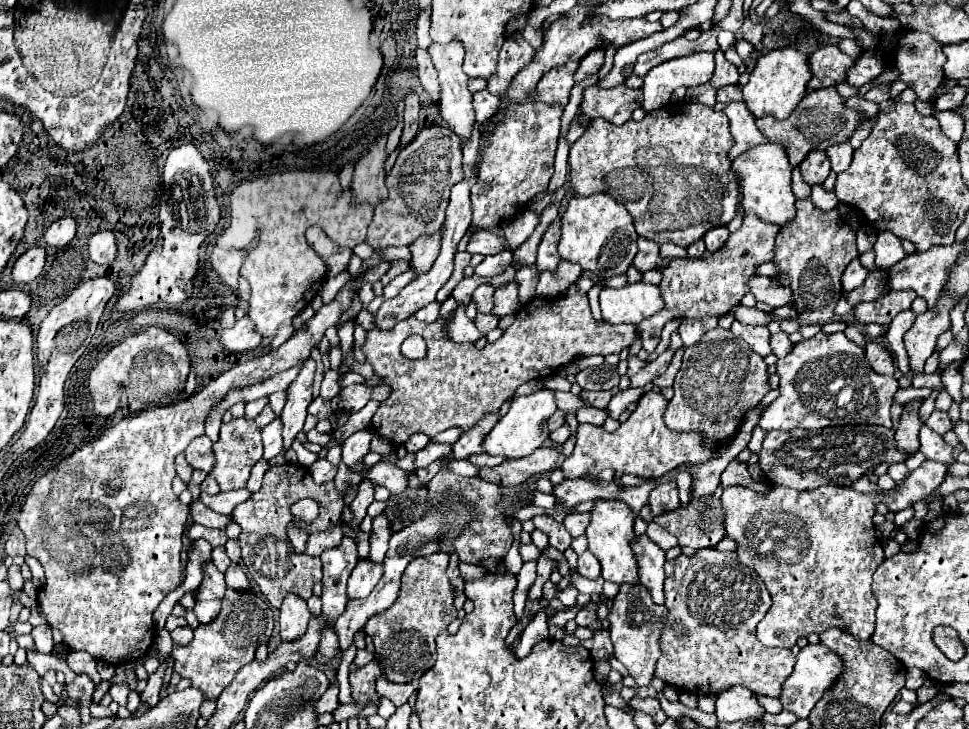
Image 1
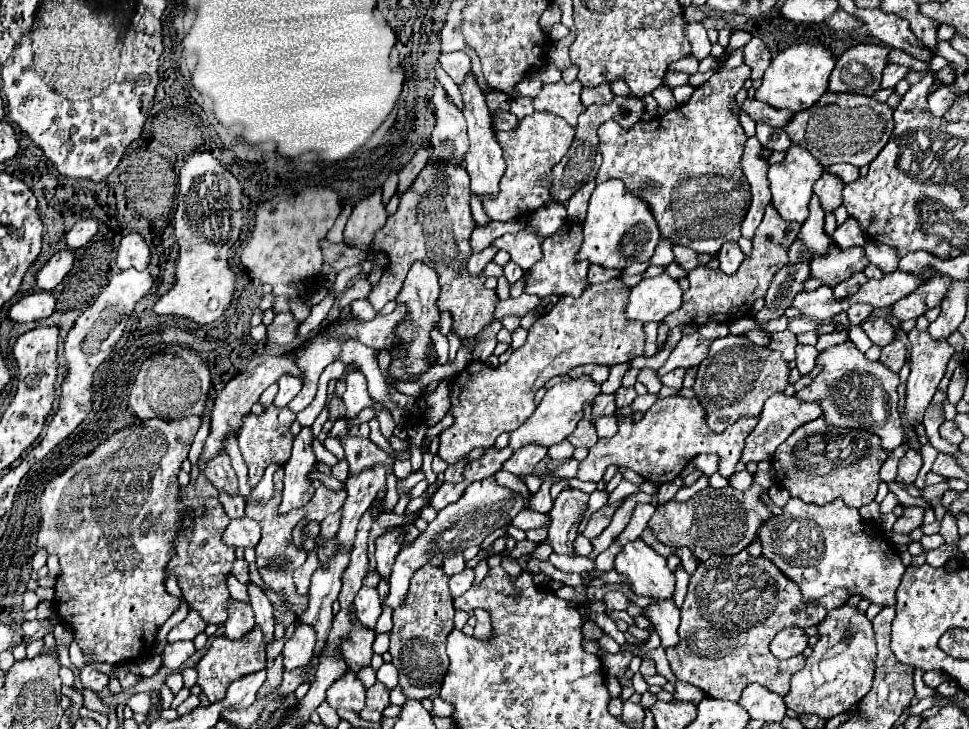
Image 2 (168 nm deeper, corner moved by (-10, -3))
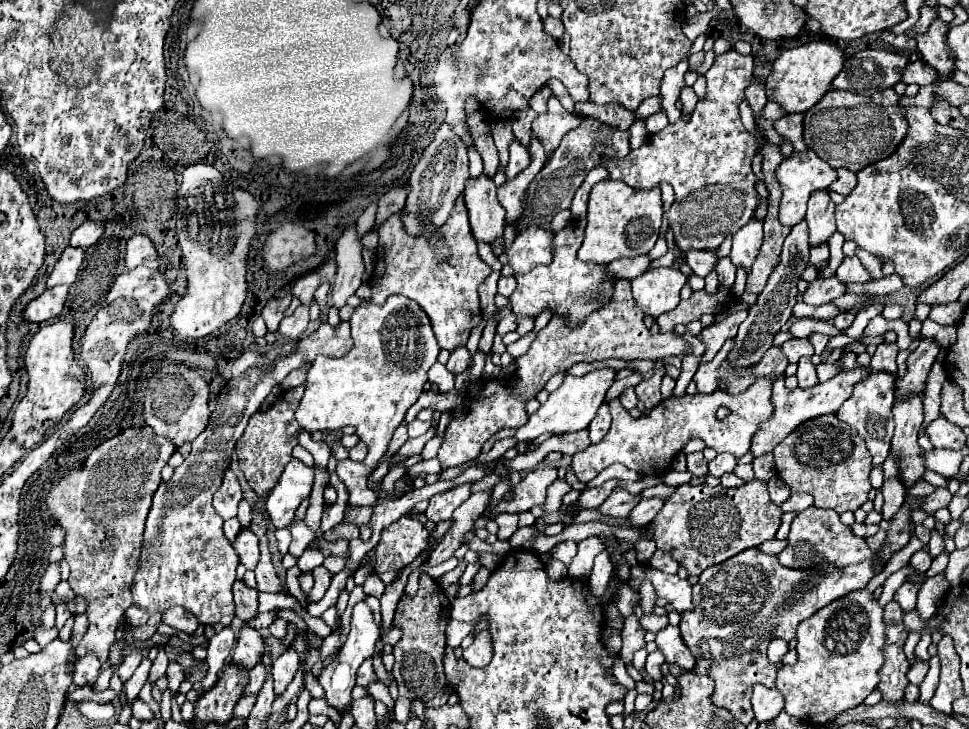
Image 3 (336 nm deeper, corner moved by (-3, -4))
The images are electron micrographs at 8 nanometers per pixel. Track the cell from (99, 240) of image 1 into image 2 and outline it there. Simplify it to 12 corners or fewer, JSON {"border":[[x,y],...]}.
{"border":[[140,233],[122,239],[118,269],[144,271],[150,247]]}

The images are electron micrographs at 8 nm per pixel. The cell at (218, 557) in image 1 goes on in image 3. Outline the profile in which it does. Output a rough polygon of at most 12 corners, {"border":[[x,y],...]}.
{"border":[[235,580],[235,614],[249,620],[257,614],[257,590]]}

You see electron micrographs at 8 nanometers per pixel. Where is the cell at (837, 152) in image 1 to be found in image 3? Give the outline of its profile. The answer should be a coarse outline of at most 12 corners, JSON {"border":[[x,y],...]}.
{"border":[[837,170],[829,190],[849,194],[857,184],[851,170]]}

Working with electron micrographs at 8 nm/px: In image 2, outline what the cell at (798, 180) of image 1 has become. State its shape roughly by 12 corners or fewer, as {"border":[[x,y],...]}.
{"border":[[818,197],[788,249],[788,263],[774,275],[754,315],[764,327],[792,307],[812,277],[810,263],[826,255]]}

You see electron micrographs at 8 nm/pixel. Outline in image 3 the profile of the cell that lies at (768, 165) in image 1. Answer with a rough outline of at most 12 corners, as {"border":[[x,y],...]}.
{"border":[[813,150],[775,170],[783,190],[779,222],[795,226],[809,194],[829,188],[835,170]]}

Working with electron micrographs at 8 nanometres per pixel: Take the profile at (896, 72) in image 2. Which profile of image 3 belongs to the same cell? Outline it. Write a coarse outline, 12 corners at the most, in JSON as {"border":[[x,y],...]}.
{"border":[[909,62],[903,70],[905,84],[933,84],[939,78],[933,68]]}

